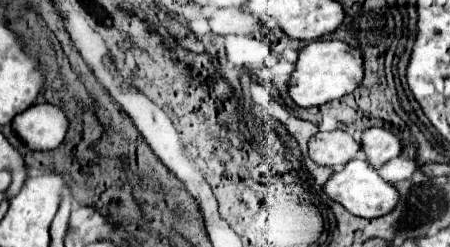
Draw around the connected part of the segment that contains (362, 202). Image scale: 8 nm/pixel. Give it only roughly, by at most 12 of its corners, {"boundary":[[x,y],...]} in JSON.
{"boundary":[[364,158],[324,186],[362,218],[390,214],[400,192]]}

